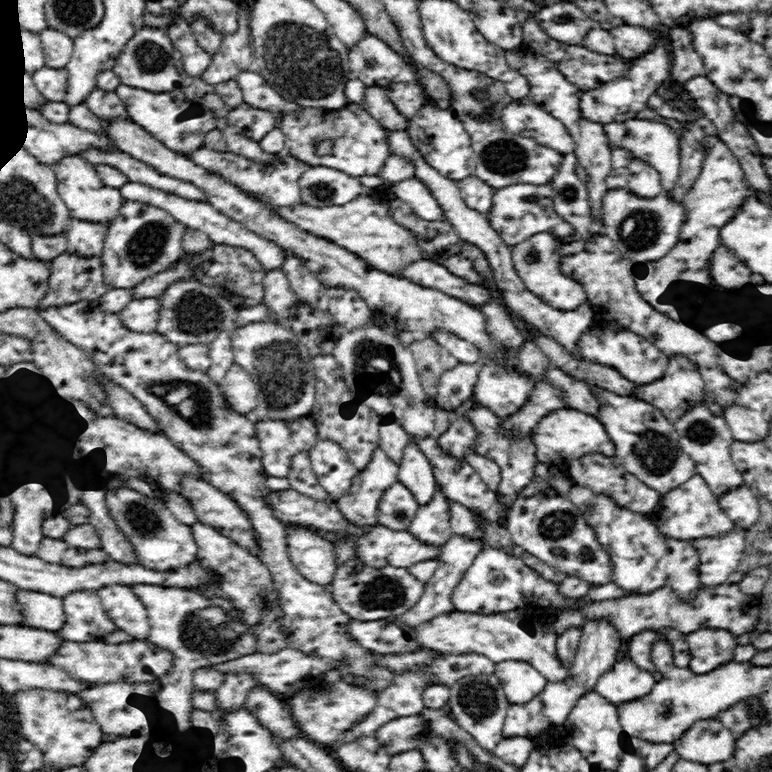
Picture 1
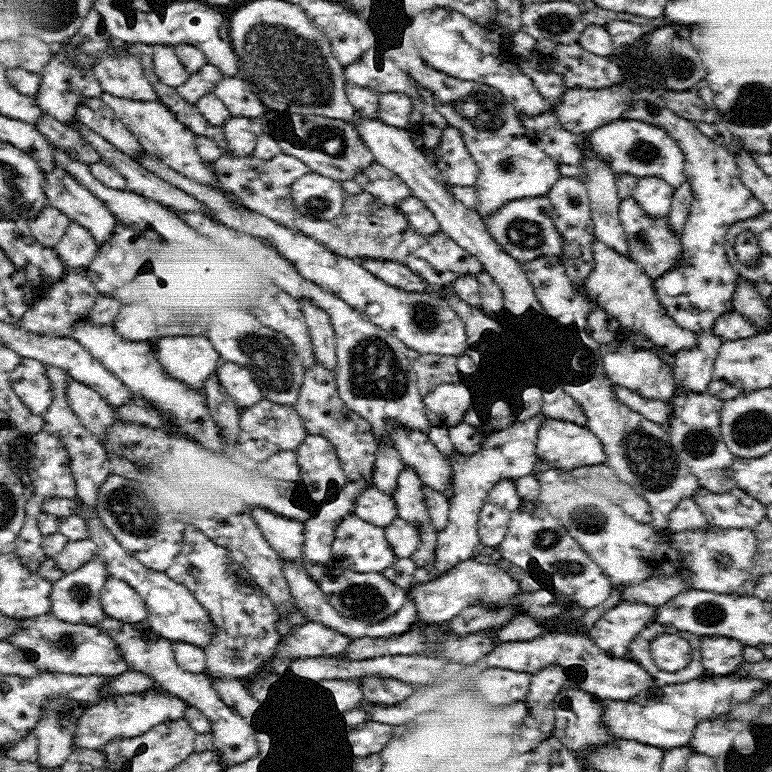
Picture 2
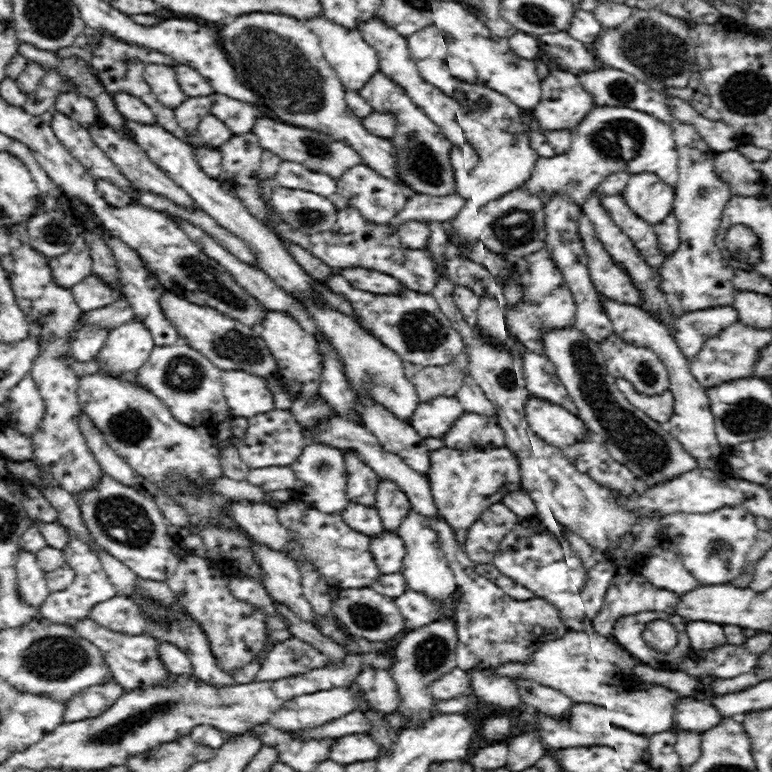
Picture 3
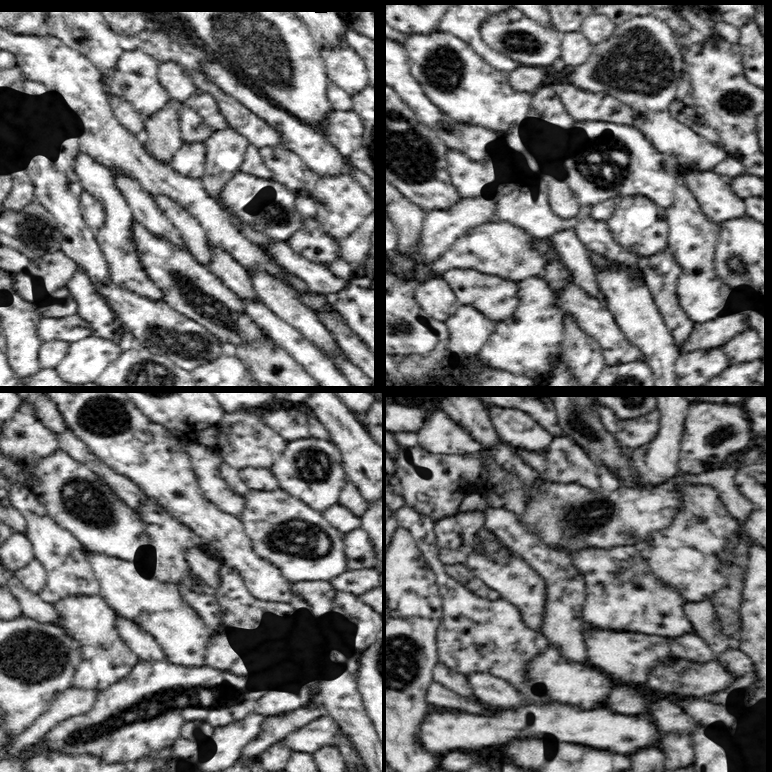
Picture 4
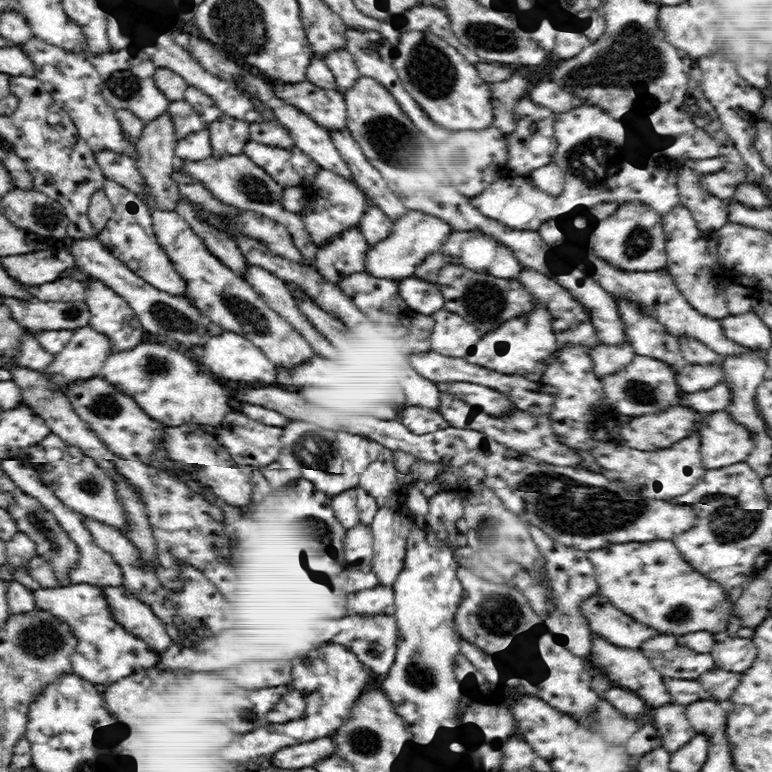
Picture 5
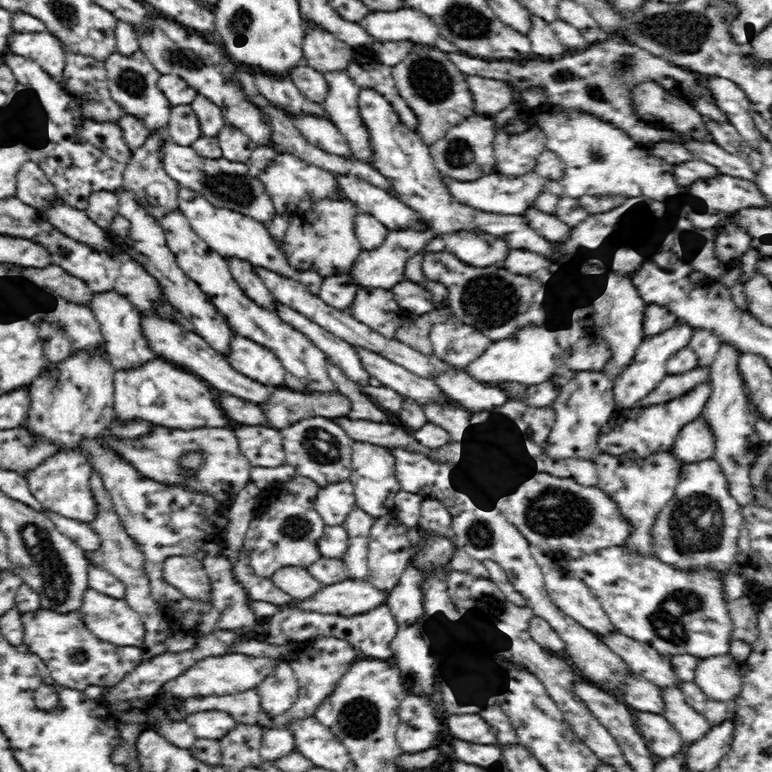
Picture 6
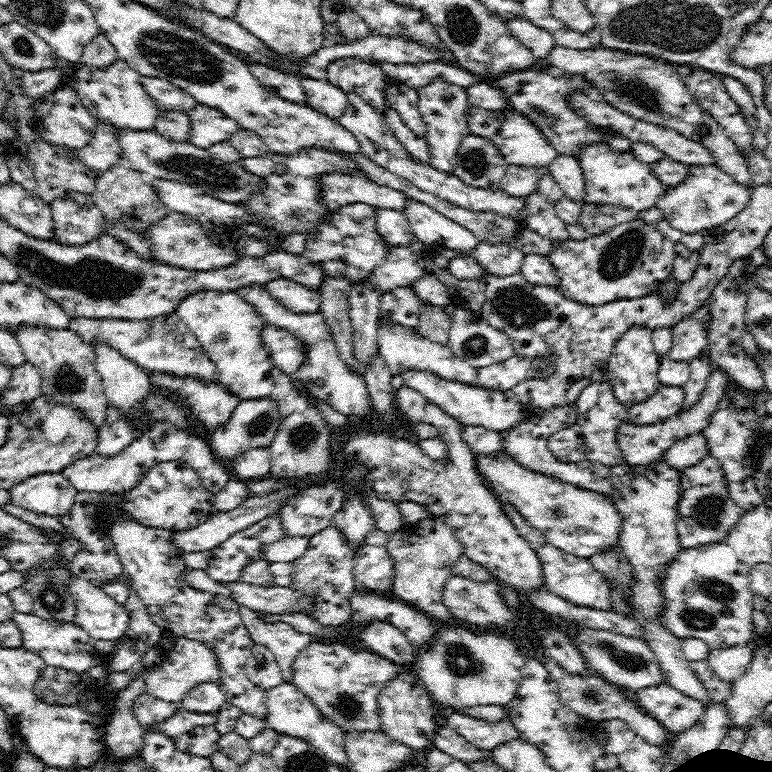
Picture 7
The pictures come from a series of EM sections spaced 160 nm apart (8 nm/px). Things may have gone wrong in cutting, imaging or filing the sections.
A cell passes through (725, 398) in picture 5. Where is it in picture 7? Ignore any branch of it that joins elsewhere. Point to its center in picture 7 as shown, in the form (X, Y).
(667, 402)

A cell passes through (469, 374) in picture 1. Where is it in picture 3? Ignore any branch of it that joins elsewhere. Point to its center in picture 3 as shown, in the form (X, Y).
(432, 420)

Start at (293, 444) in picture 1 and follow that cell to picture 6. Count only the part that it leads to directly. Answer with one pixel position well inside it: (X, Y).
(264, 446)

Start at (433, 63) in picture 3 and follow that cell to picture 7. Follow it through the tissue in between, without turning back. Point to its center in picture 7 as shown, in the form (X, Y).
(443, 106)

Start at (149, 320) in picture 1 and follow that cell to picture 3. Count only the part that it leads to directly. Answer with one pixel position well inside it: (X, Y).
(128, 347)

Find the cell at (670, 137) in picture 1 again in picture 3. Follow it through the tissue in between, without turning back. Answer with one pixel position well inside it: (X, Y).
(611, 139)

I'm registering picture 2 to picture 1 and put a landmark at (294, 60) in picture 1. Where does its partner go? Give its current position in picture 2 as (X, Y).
(284, 67)

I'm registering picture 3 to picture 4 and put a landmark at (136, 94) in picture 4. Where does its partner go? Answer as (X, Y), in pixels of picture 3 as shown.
(151, 102)

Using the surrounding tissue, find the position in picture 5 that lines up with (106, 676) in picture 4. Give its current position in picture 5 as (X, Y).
(123, 664)

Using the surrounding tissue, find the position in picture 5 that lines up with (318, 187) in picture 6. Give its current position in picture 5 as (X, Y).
(315, 175)

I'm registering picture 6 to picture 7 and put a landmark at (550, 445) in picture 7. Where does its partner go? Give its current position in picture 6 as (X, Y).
(534, 447)

